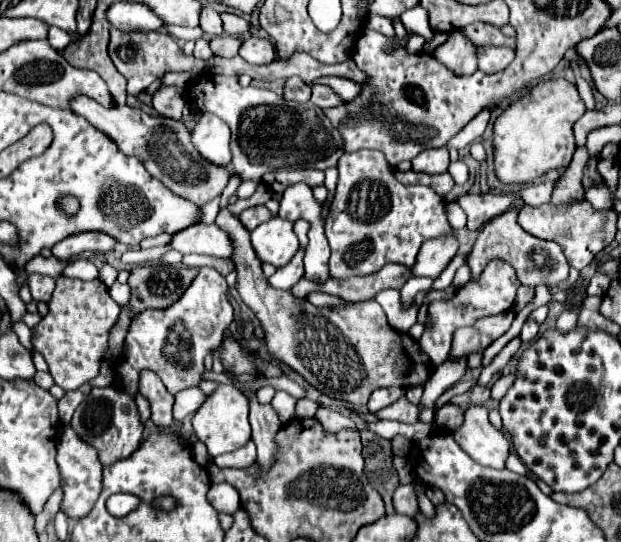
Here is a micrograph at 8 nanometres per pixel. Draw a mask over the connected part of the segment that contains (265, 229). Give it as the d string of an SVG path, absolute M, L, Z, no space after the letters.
M273 217L267 223L261 223L251 233L251 241L257 257L275 267L287 265L299 249L299 239L293 231L293 223L281 217Z

